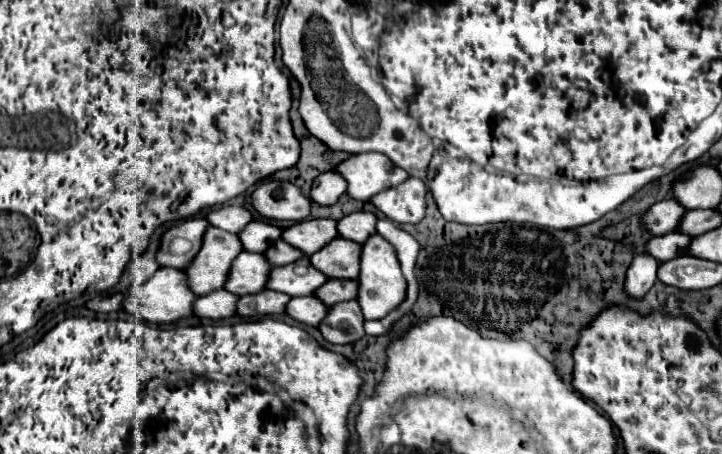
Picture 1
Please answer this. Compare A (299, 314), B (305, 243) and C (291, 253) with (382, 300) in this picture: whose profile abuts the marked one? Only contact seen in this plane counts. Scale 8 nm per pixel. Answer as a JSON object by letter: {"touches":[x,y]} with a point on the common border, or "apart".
{"A":"apart","B":"apart","C":"apart"}

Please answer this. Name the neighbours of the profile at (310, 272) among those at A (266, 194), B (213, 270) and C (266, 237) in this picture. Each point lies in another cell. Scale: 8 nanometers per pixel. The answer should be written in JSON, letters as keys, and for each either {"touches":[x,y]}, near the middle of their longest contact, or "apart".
{"A":"apart","B":"apart","C":"apart"}

